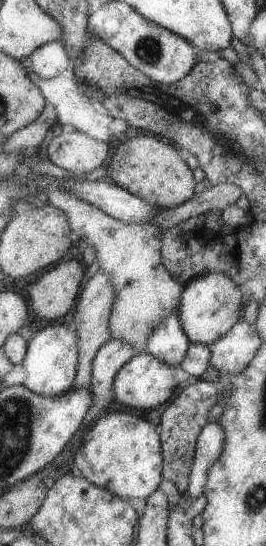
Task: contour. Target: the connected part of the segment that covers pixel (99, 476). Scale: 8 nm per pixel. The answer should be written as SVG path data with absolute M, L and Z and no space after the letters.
M109 413L104 417L99 418L95 424L89 429L87 435L84 435L85 441L79 451L77 451L77 465L83 476L91 483L107 488L113 494L121 498L129 499L147 499L151 494L159 489L161 481L164 478L164 451L162 448L162 437L155 427L146 419L135 417L131 413Z

